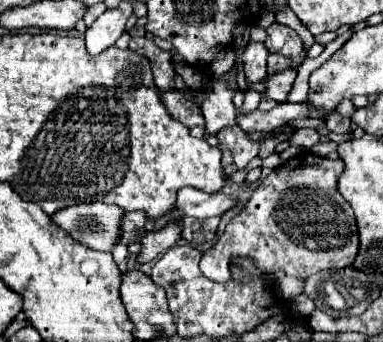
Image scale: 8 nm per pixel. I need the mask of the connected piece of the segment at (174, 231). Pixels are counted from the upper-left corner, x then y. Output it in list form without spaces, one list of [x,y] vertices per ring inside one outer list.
[[[169,223],[161,231],[151,231],[141,239],[141,253],[137,255],[137,263],[149,263],[155,257],[163,255],[179,241],[179,223]]]

